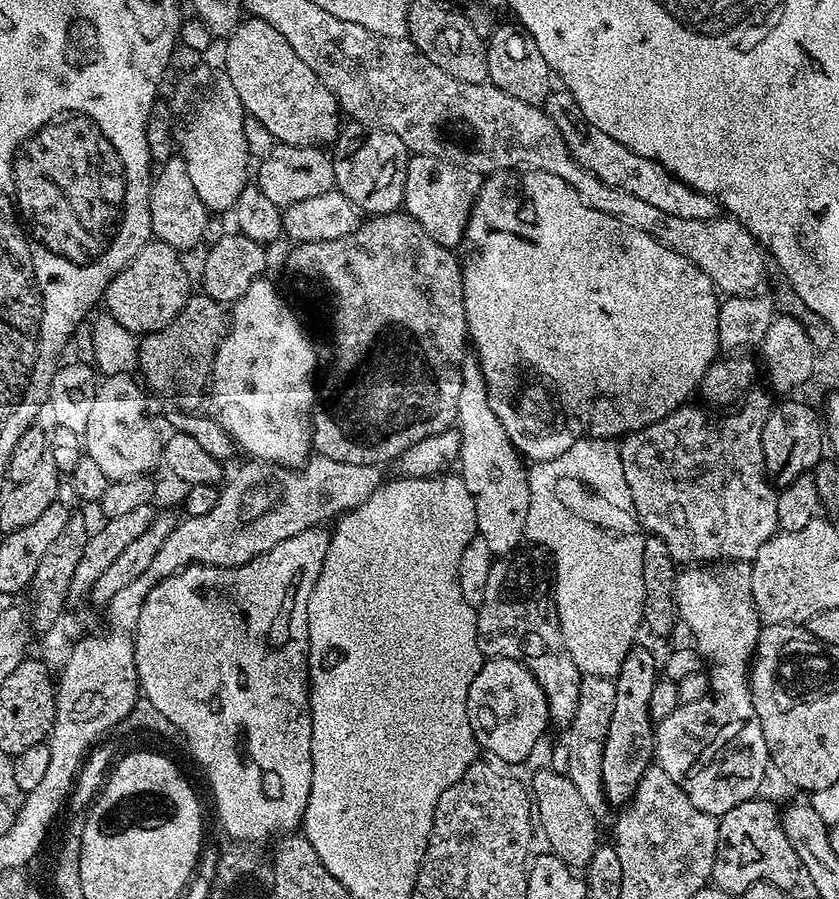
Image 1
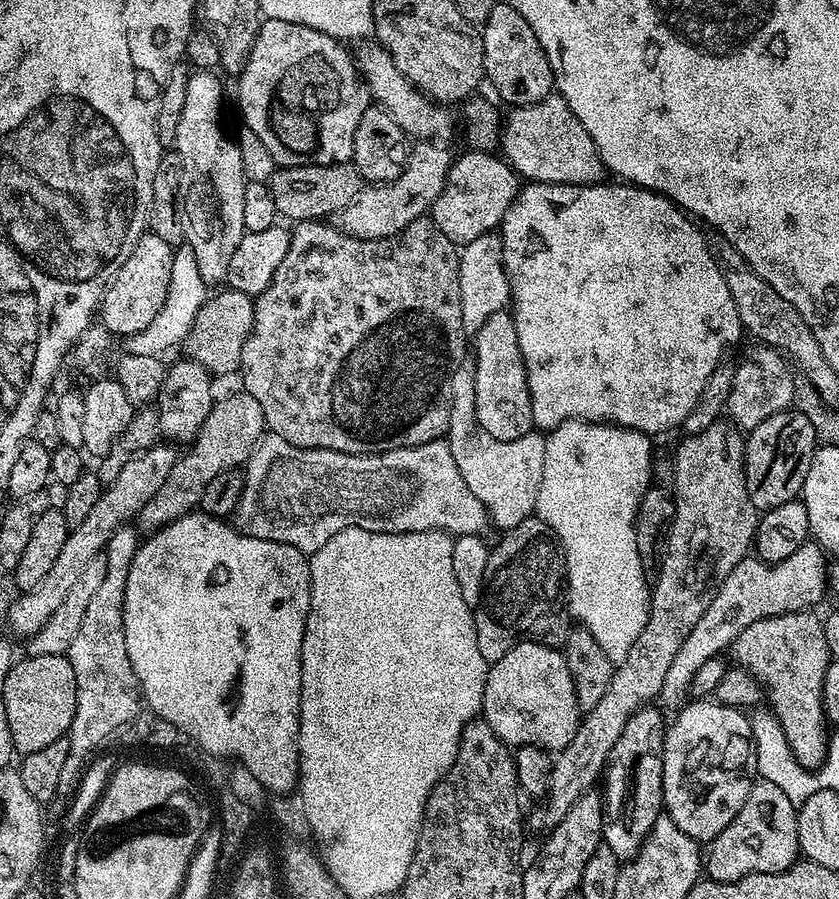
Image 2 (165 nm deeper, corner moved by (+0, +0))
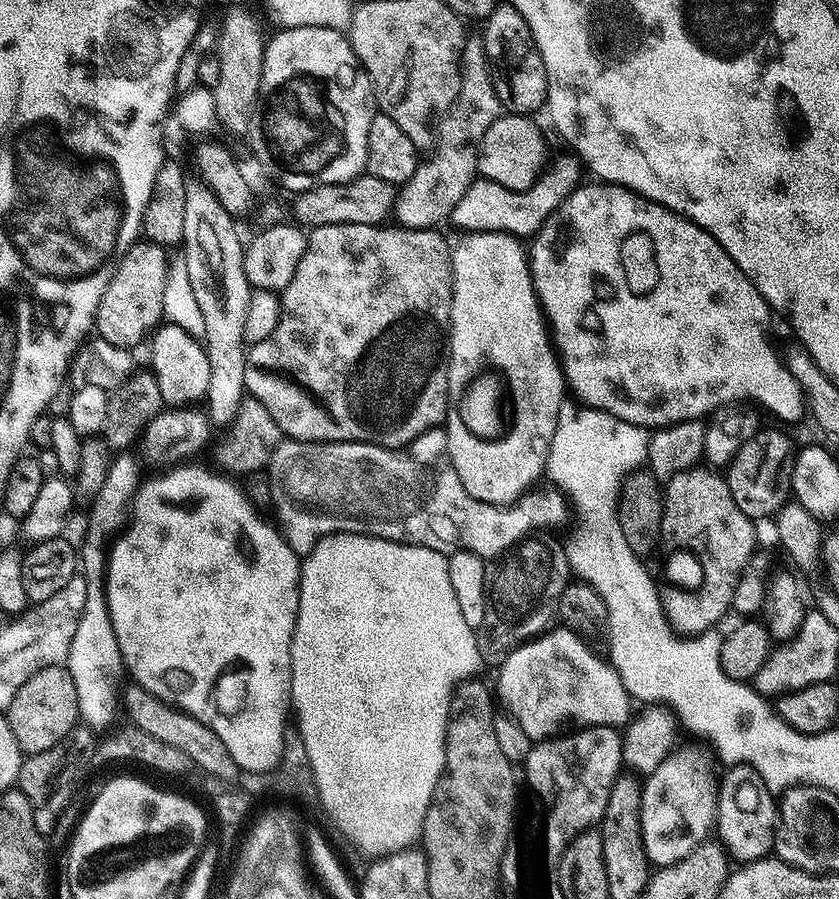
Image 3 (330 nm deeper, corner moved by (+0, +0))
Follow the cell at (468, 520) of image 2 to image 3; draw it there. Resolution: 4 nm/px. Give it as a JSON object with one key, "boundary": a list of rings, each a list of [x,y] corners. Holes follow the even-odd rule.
{"boundary":[[[443,427],[431,428],[417,439],[420,442],[420,464],[416,464],[412,456],[392,456],[395,448],[379,448],[376,444],[307,444],[304,440],[281,439],[268,462],[266,475],[272,487],[278,531],[297,556],[309,556],[323,536],[332,536],[336,532],[373,536],[399,544],[407,544],[412,540],[412,532],[416,532],[418,546],[435,552],[473,552],[485,558],[499,558],[525,539],[531,533],[528,532],[531,528],[552,528],[563,522],[568,504],[563,492],[555,487],[548,486],[545,492],[529,490],[511,506],[483,504],[478,498],[466,494],[462,478],[458,478],[458,470],[454,470],[450,462],[448,433]]]}

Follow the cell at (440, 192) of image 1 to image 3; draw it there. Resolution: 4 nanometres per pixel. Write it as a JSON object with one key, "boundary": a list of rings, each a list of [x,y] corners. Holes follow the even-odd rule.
{"boundary":[[[575,154],[560,157],[551,163],[550,170],[545,171],[539,180],[526,190],[510,190],[494,180],[477,178],[473,180],[470,190],[462,194],[458,206],[454,206],[450,220],[461,228],[461,233],[499,232],[505,236],[531,238],[540,231],[540,227],[550,218],[550,214],[568,195],[580,187],[582,177],[582,161]]]}

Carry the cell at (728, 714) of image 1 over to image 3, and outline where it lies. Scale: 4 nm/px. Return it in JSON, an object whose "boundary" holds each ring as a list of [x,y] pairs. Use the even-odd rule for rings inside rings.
{"boundary":[[[694,746],[682,748],[667,756],[656,773],[642,784],[640,820],[643,845],[649,861],[656,866],[674,864],[686,858],[709,839],[708,831],[711,828],[713,831],[719,819],[720,784],[712,764],[713,755]]]}

